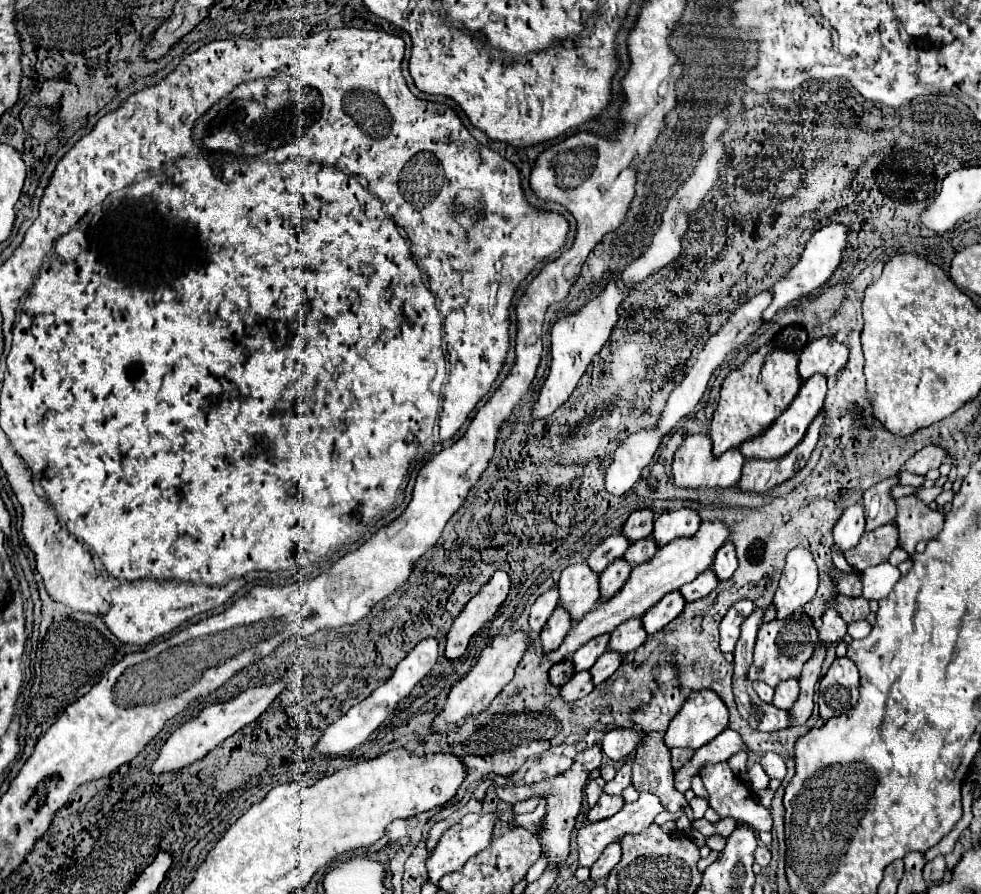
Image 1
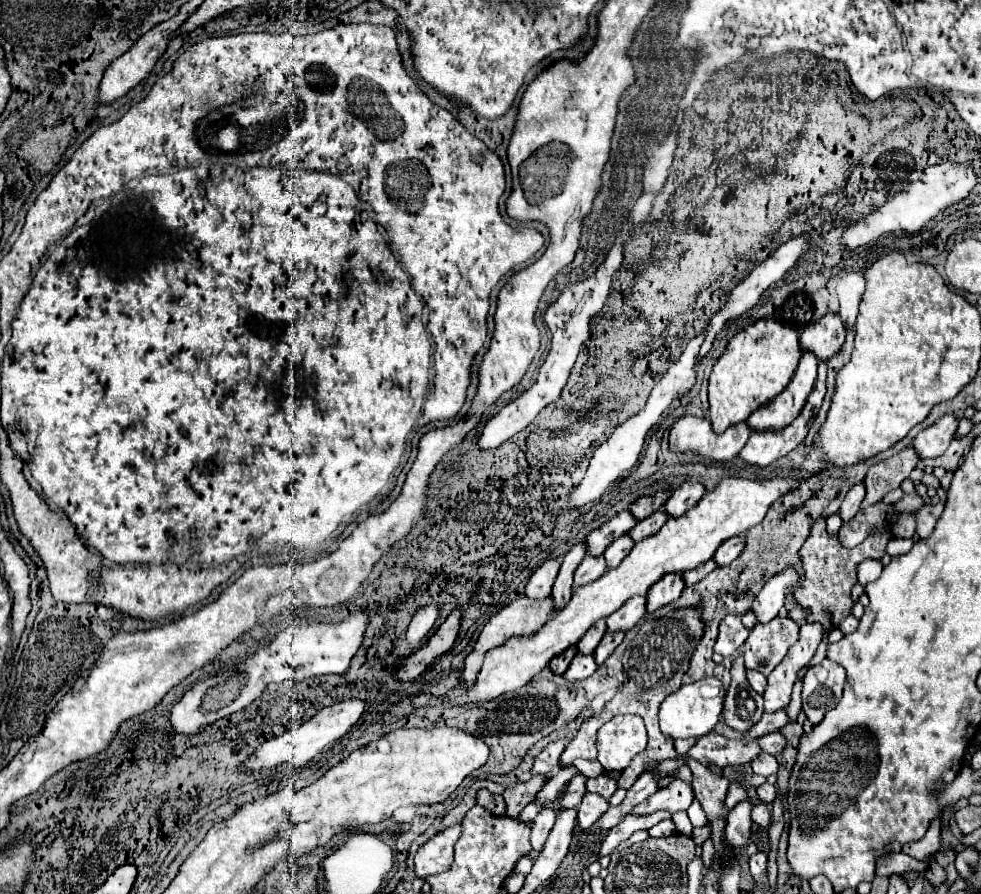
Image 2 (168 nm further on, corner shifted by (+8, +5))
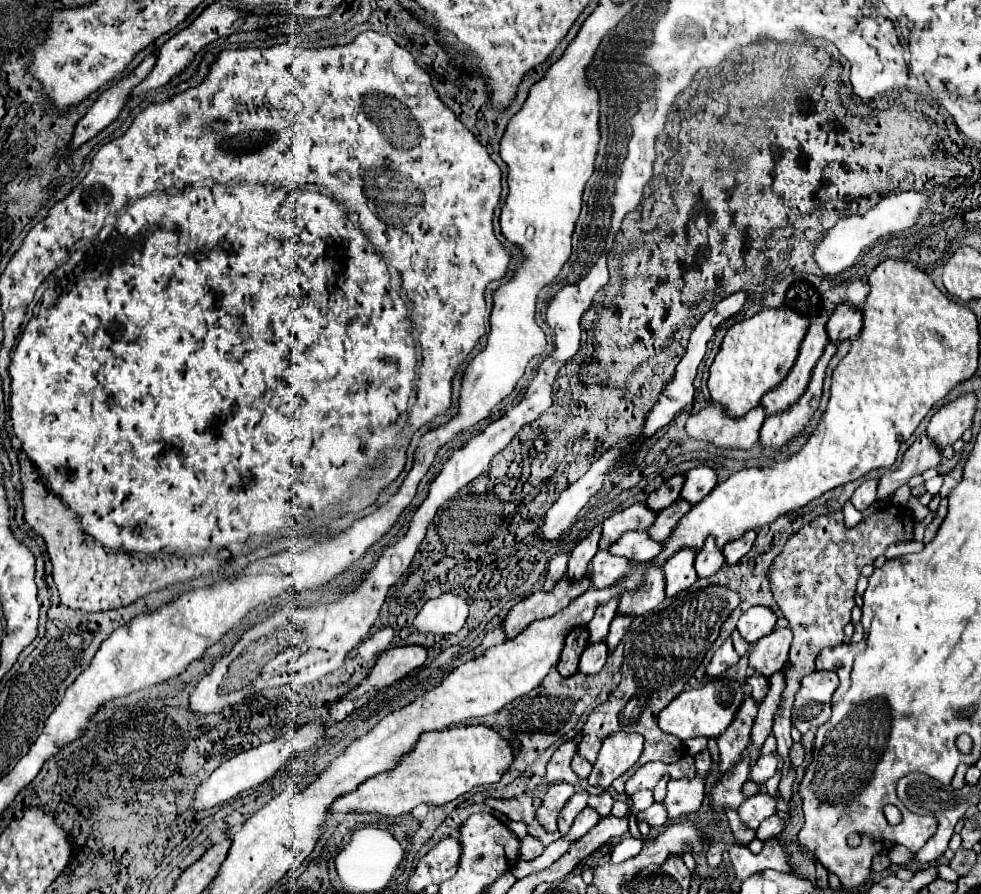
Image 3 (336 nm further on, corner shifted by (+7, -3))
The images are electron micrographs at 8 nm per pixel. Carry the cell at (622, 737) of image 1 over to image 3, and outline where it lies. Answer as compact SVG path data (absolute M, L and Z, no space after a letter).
M617 731L605 737L601 751L597 755L597 763L589 775L589 785L609 789L611 783L621 777L627 769L631 769L643 753L643 735Z

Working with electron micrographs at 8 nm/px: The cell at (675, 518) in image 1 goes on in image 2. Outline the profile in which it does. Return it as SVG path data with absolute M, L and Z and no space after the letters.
M686 481L682 483L674 493L672 497L668 499L668 503L664 505L664 511L670 515L670 517L678 517L678 515L684 515L684 511L688 511L690 507L694 507L704 495L704 485L702 483L692 483L692 481Z

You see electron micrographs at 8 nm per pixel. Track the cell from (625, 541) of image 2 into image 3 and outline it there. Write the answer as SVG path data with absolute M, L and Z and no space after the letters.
M629 531L621 535L621 539L617 539L609 549L609 553L625 557L629 561L649 561L659 555L659 551L661 543L653 543L653 539L645 535L645 531Z

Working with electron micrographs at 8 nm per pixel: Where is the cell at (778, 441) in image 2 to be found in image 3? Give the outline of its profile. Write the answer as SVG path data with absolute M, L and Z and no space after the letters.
M835 345L825 347L821 359L817 361L817 365L813 369L813 377L809 381L805 395L793 407L789 407L789 411L783 411L781 415L769 415L765 419L761 433L759 433L759 445L763 449L783 449L805 431L805 427L809 425L809 421L813 419L813 415L819 407L825 369L827 369L831 357L835 355L835 349L837 349Z

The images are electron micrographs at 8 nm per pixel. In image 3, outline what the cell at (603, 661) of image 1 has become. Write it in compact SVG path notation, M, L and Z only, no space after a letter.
M617 615L617 617L613 619L613 623L611 623L611 631L609 631L607 639L605 639L609 653L613 653L613 651L615 651L615 647L617 647L617 645L619 645L619 641L621 641L621 637L627 633L629 625L631 625L631 619L629 619L629 617Z

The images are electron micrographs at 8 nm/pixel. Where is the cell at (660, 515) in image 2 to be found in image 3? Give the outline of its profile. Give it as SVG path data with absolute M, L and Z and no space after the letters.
M679 499L677 503L673 503L671 507L667 507L665 511L661 511L655 519L655 523L647 529L647 535L653 541L665 541L671 535L671 529L679 523L679 519L691 509L689 503L685 503L683 499Z

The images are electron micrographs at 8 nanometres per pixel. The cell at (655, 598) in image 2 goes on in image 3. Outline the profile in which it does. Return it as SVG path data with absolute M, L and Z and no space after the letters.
M679 551L677 555L673 555L673 559L669 559L669 563L665 563L663 573L665 573L665 595L671 599L677 593L689 589L695 581L697 581L697 573L693 567L693 559L695 559L695 551Z

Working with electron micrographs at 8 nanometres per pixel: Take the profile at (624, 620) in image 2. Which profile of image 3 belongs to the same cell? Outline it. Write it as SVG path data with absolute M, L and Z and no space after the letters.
M653 567L653 571L645 575L645 587L641 587L641 591L629 591L629 595L621 597L617 615L629 615L629 617L645 615L653 611L663 599L665 599L663 571Z

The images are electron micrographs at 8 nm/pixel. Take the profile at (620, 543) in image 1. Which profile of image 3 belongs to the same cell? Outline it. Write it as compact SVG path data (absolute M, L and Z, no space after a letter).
M631 505L615 515L611 515L603 523L603 535L599 541L599 549L609 549L623 533L627 531L643 531L653 523L657 513L649 511L645 505Z

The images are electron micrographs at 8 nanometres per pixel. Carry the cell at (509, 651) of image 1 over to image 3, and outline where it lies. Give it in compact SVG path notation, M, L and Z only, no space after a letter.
M561 579L549 593L535 591L527 599L519 601L511 611L507 613L501 629L507 639L513 639L521 629L525 629L529 623L537 619L547 619L561 609L565 609L573 599L577 599L585 589L589 589L589 583L585 579L577 583L569 583L567 579Z

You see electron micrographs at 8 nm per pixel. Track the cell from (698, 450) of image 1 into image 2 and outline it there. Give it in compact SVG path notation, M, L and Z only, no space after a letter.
M684 415L670 429L670 449L694 451L712 461L730 461L746 445L750 433L746 421L736 423L724 433L716 433L708 417Z

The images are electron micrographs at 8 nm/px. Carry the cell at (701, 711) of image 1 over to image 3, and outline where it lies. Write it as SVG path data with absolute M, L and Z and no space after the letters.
M731 679L709 681L701 689L683 691L659 713L659 729L663 733L679 737L681 741L687 741L693 737L719 737L733 721L733 715L741 705L743 695L745 695L743 687Z

